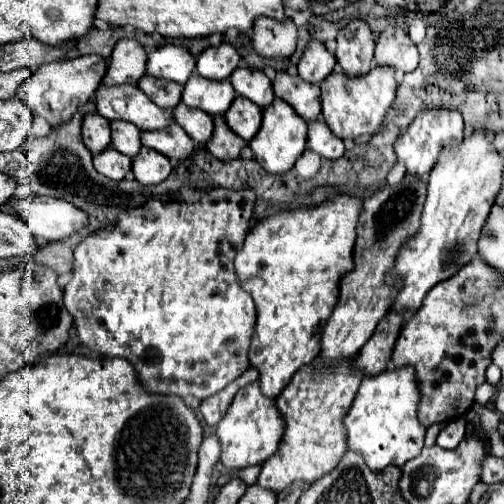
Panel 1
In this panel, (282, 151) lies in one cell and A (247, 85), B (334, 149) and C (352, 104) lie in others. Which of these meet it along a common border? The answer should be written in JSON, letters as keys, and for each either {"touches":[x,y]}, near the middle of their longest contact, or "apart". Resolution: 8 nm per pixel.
{"A":{"touches":[270,104]},"B":{"touches":[306,135]},"C":"apart"}

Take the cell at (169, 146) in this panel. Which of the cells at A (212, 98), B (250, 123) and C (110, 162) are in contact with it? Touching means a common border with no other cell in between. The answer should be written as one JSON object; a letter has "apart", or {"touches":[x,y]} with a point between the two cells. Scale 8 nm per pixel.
{"A":"apart","B":"apart","C":"apart"}

